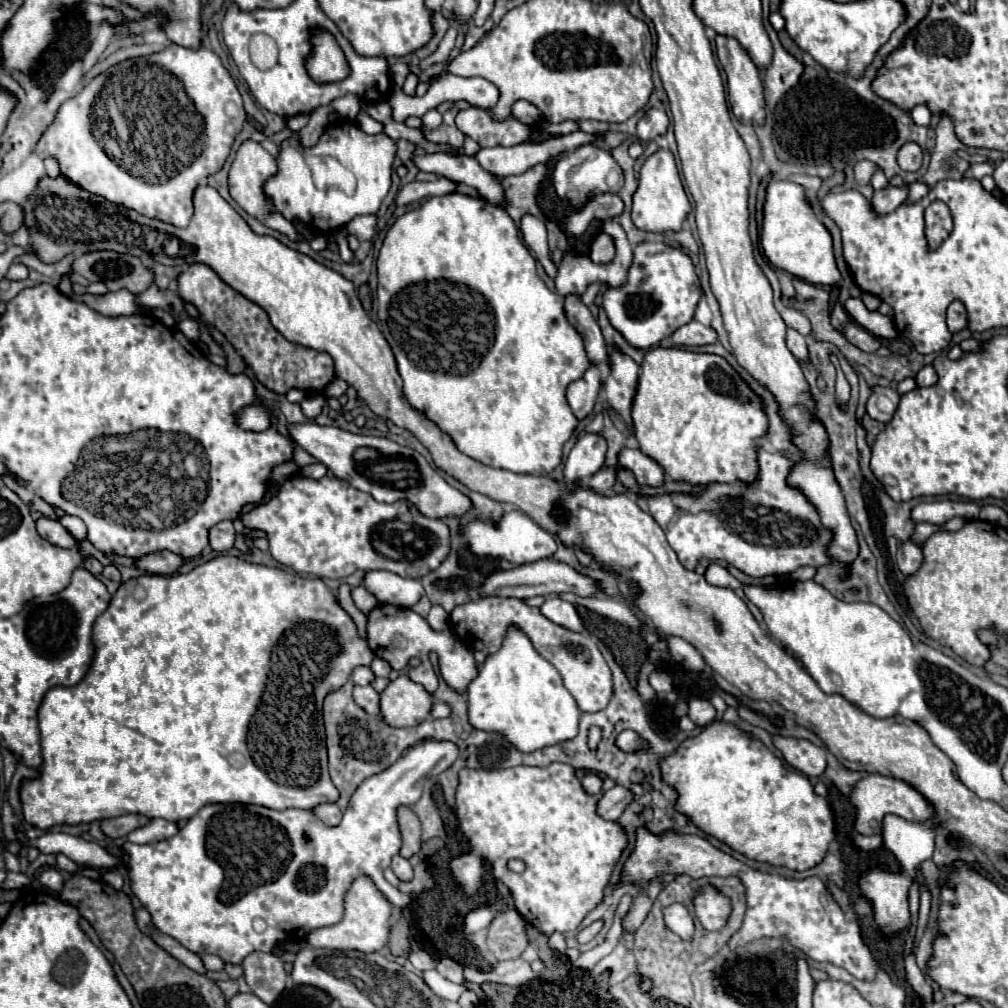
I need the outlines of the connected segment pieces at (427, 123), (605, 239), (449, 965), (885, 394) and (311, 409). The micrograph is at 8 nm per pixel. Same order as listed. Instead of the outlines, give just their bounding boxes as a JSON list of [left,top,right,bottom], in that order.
[[421,110,441,130],[591,234,615,264],[437,958,465,984],[867,388,899,422],[301,394,325,418]]

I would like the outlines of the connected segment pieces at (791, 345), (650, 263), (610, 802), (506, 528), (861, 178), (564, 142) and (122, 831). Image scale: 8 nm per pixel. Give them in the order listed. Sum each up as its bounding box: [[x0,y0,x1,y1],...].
[[787,328,807,360],[603,242,701,350],[597,784,631,820],[465,510,557,564],[853,160,877,186],[475,130,599,178],[101,814,151,838]]

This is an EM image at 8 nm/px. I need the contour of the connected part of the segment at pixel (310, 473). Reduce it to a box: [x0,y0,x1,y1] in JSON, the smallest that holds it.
[301,462,327,480]

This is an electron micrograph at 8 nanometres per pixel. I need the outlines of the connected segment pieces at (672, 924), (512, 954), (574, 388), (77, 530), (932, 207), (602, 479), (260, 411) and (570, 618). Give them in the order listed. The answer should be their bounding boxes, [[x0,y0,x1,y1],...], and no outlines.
[[665,904,693,940],[487,910,527,958],[567,364,603,420],[61,514,87,540],[925,202,953,248],[587,468,613,496],[239,406,271,430],[541,598,583,632]]

